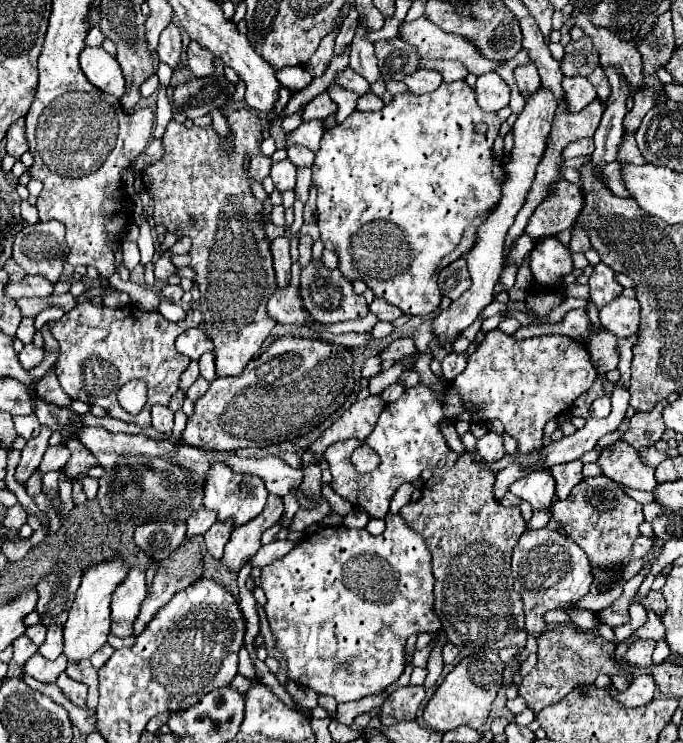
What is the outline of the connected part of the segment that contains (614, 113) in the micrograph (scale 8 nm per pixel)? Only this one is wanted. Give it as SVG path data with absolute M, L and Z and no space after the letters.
M605 69L605 75L611 83L611 89L613 89L613 95L605 107L605 113L603 113L603 119L601 119L601 125L599 129L595 131L593 135L593 141L595 141L595 151L591 155L591 161L595 161L595 173L599 173L599 167L603 163L609 163L609 161L615 161L615 155L617 155L617 147L621 143L621 137L623 137L623 117L627 113L627 107L625 107L625 99L629 95L629 89L627 89L627 83L617 77L615 69Z

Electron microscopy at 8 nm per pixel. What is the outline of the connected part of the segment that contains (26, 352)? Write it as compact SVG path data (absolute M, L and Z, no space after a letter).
M25 345L23 349L21 349L21 353L19 353L19 363L23 365L23 369L33 369L33 367L37 367L41 361L43 361L43 357L45 357L45 351L43 349L37 349L35 345Z

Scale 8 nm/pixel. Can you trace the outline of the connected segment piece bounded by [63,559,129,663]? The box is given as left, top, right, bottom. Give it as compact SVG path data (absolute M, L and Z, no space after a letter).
M115 559L111 563L99 563L95 567L89 567L89 571L83 575L83 581L79 585L79 591L75 595L75 603L69 611L69 619L63 625L63 637L65 647L63 653L69 663L79 663L83 659L89 659L109 637L109 625L111 625L111 593L113 589L125 579L127 567Z

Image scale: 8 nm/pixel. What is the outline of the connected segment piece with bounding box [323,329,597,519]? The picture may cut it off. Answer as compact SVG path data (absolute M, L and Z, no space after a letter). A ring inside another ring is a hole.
M493 329L467 359L465 371L441 391L441 399L429 385L419 383L409 387L395 403L385 405L367 439L343 439L329 445L323 457L333 475L331 489L351 505L365 509L369 517L385 519L399 485L415 481L423 469L453 467L457 463L459 455L449 449L441 433L443 423L485 423L499 419L505 433L517 441L517 453L527 455L543 449L545 423L565 413L579 395L591 389L595 379L597 367L591 363L585 345L571 337L541 335L515 339L501 329ZM361 445L371 447L381 457L379 467L363 475L351 463L351 453Z

